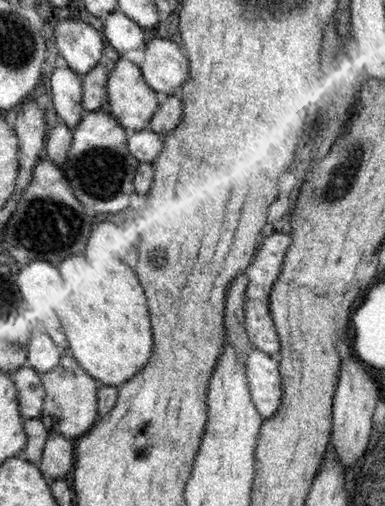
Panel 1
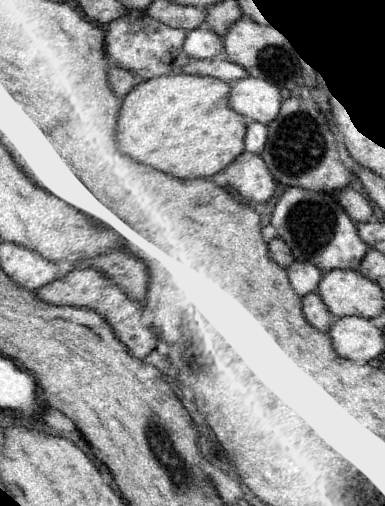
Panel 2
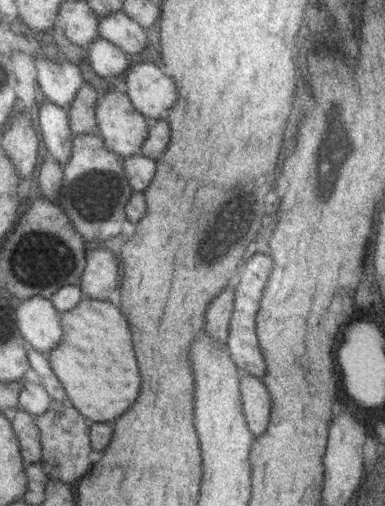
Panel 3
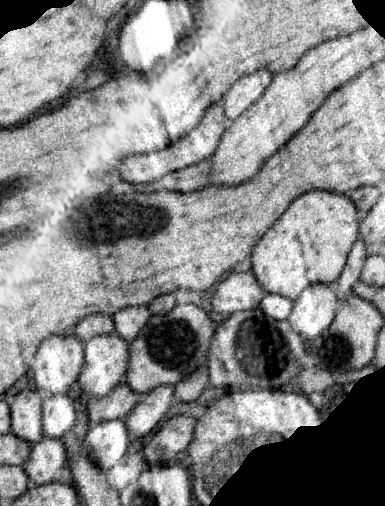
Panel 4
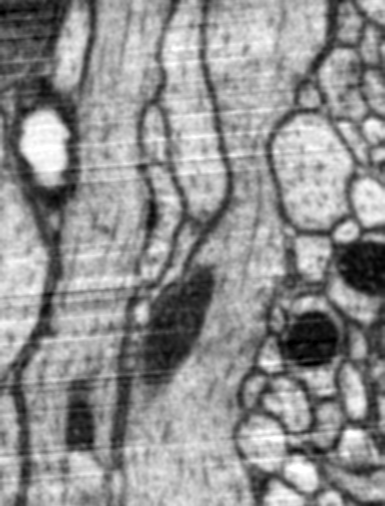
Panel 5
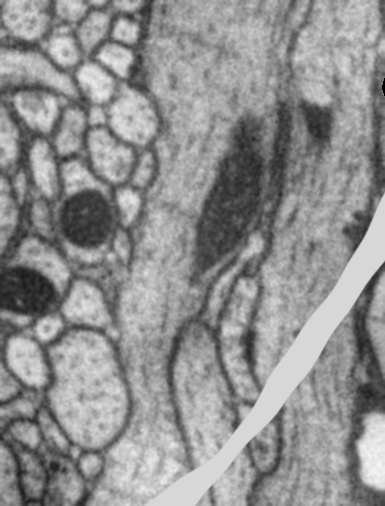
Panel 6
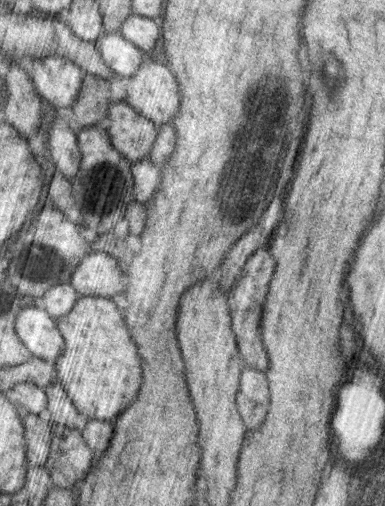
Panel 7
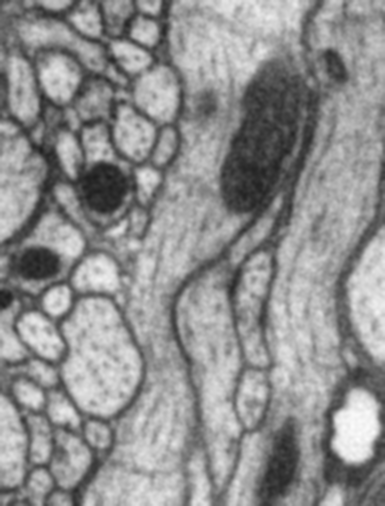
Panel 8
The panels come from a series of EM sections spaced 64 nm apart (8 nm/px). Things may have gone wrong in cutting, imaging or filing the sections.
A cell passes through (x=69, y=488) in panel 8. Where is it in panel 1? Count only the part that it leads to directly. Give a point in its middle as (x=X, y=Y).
(x=70, y=406)

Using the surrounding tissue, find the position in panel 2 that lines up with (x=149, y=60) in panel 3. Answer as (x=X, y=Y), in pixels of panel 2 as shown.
(x=380, y=357)

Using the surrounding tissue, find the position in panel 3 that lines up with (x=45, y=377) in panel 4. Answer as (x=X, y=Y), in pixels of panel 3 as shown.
(x=147, y=71)

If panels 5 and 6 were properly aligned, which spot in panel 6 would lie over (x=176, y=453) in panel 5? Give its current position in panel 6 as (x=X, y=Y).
(x=219, y=105)

